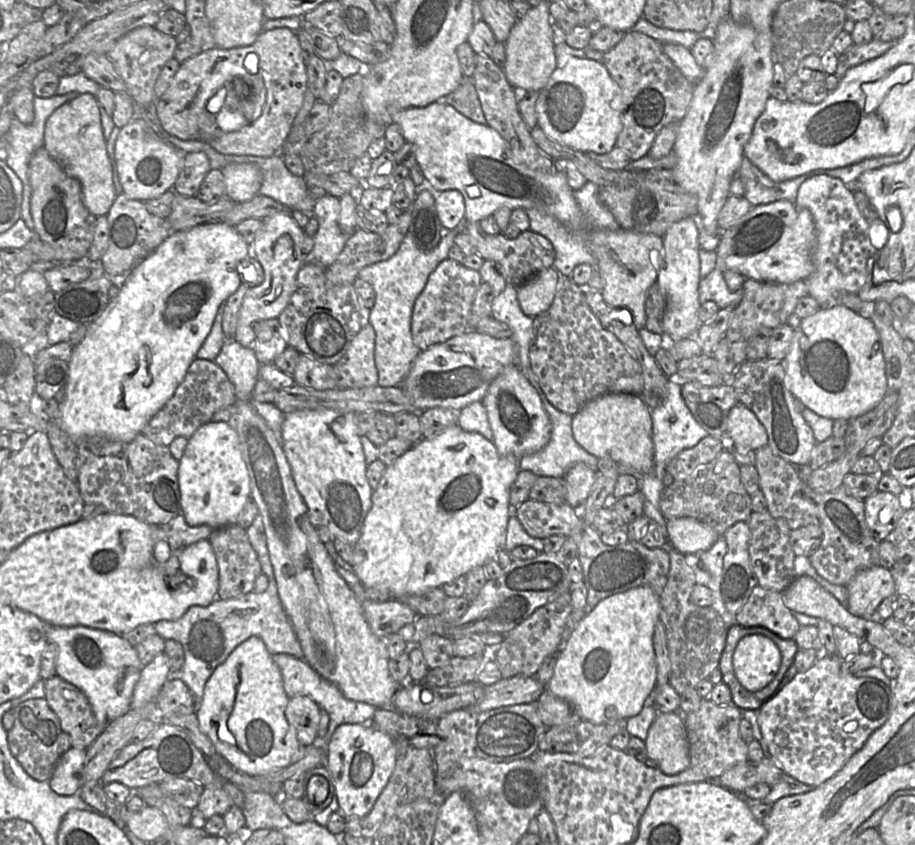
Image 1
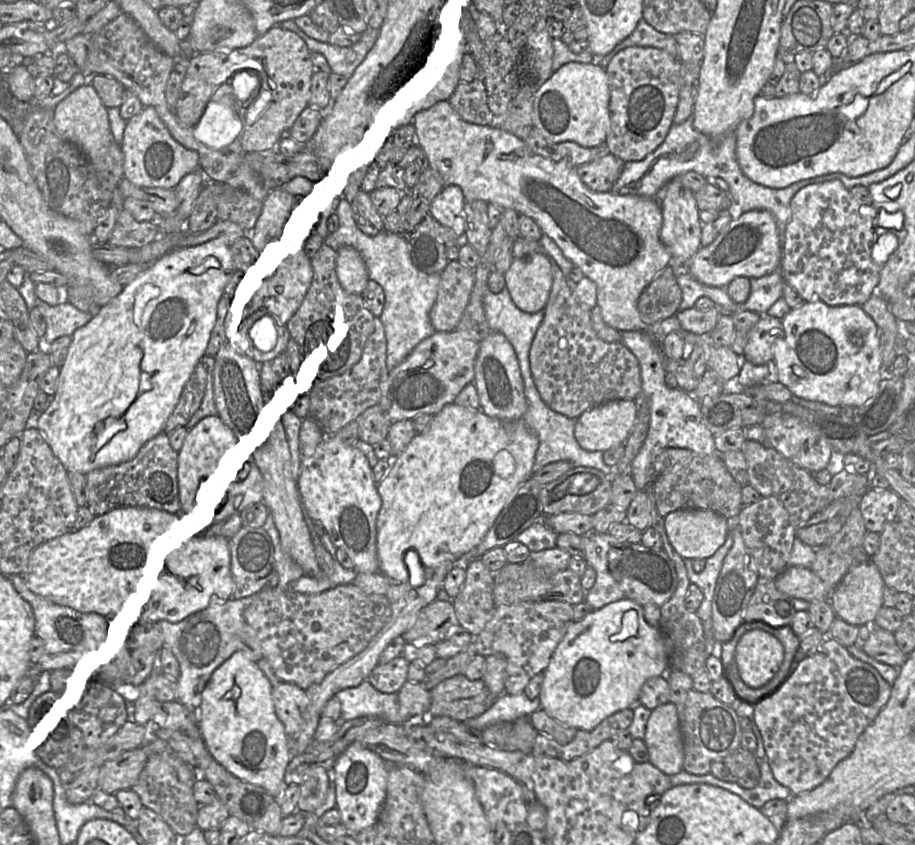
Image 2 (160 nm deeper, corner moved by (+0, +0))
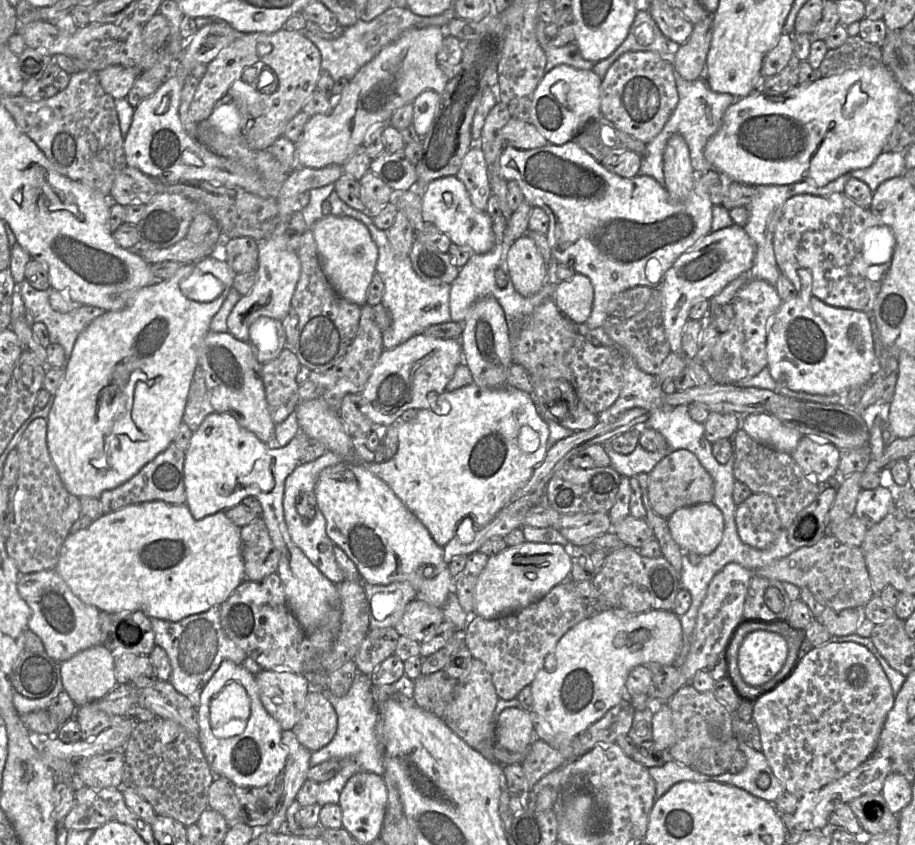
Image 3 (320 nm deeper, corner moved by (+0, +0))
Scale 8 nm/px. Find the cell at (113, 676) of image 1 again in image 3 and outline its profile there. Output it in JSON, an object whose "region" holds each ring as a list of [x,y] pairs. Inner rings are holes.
{"region":[[[54,569],[20,575],[17,589],[31,610],[28,627],[41,638],[44,651],[52,659],[61,663],[80,651],[101,644],[100,610],[75,596]]]}

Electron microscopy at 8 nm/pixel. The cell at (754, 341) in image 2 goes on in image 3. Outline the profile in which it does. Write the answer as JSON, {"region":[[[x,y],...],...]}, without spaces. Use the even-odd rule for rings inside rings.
{"region":[[[751,278],[731,302],[734,320],[730,328],[720,334],[705,369],[715,383],[736,384],[740,380],[757,375],[767,364],[767,323],[782,304],[775,285],[765,280]]]}

